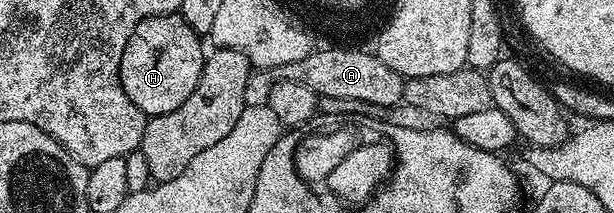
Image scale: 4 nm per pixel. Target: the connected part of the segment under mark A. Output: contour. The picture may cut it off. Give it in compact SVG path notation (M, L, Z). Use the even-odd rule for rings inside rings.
M332 46L329 50L313 49L302 60L294 64L282 64L271 68L257 69L246 80L245 106L266 106L270 88L278 80L301 82L309 86L320 98L338 97L339 99L364 100L369 104L394 106L404 102L404 84L406 79L394 68L382 64L375 53L364 50L347 50L344 46Z

